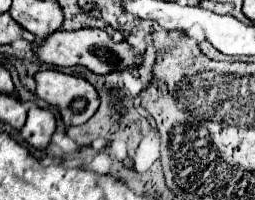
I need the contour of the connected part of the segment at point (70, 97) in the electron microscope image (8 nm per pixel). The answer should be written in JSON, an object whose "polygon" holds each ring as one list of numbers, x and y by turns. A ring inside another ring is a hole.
{"polygon":[[42,70,34,74,36,96,58,108,66,126,88,122,100,106,96,88,78,76,58,70]]}

